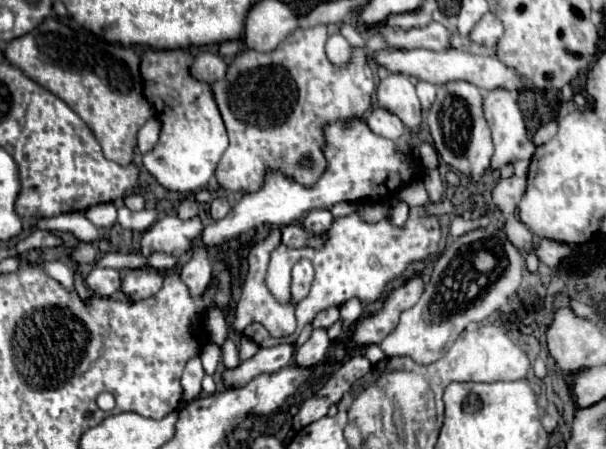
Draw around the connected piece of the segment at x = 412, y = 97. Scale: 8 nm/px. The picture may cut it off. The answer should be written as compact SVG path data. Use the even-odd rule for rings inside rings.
M391 73L377 87L379 107L395 113L411 133L421 129L421 103L415 85L401 73Z

